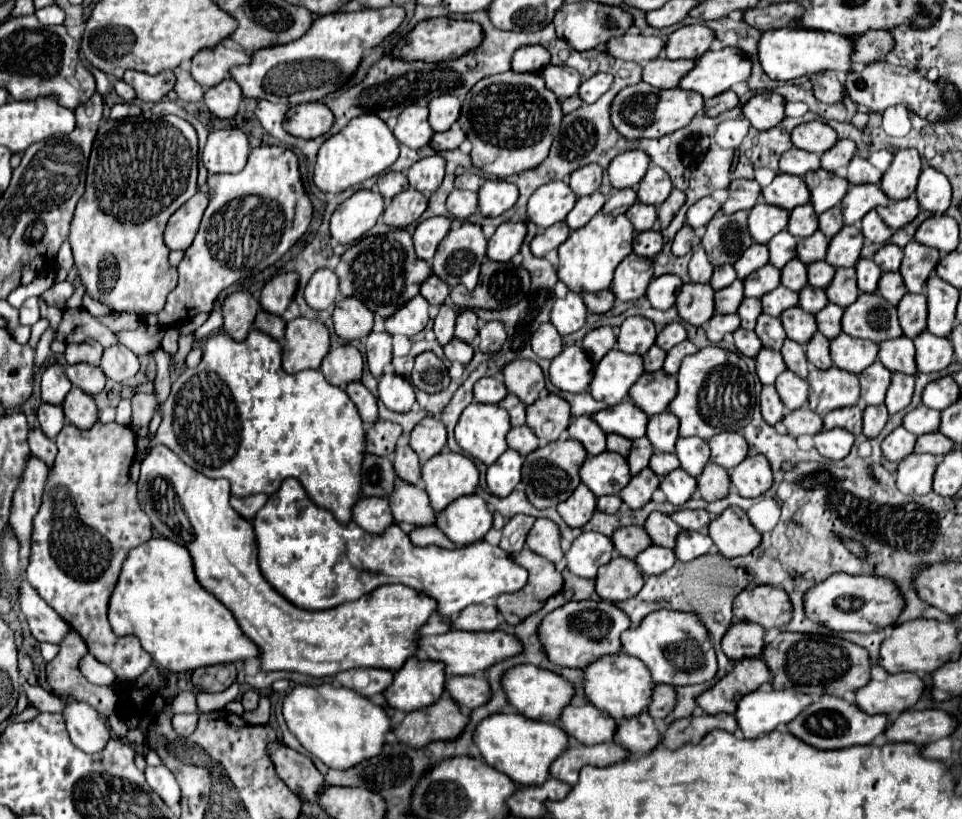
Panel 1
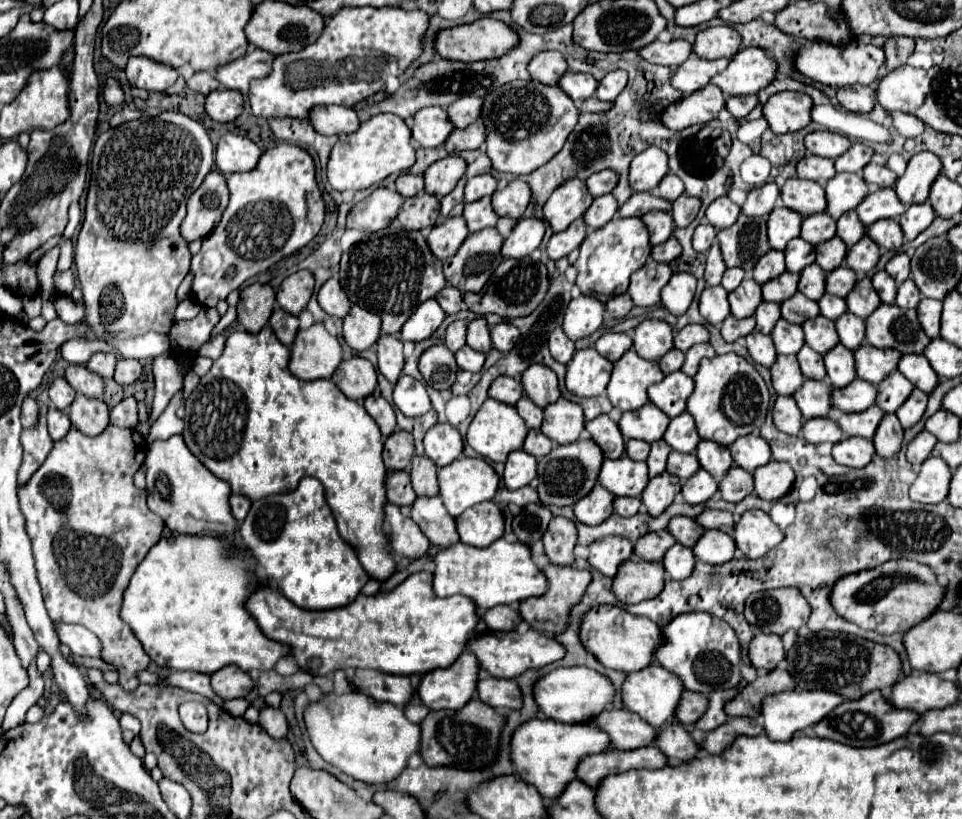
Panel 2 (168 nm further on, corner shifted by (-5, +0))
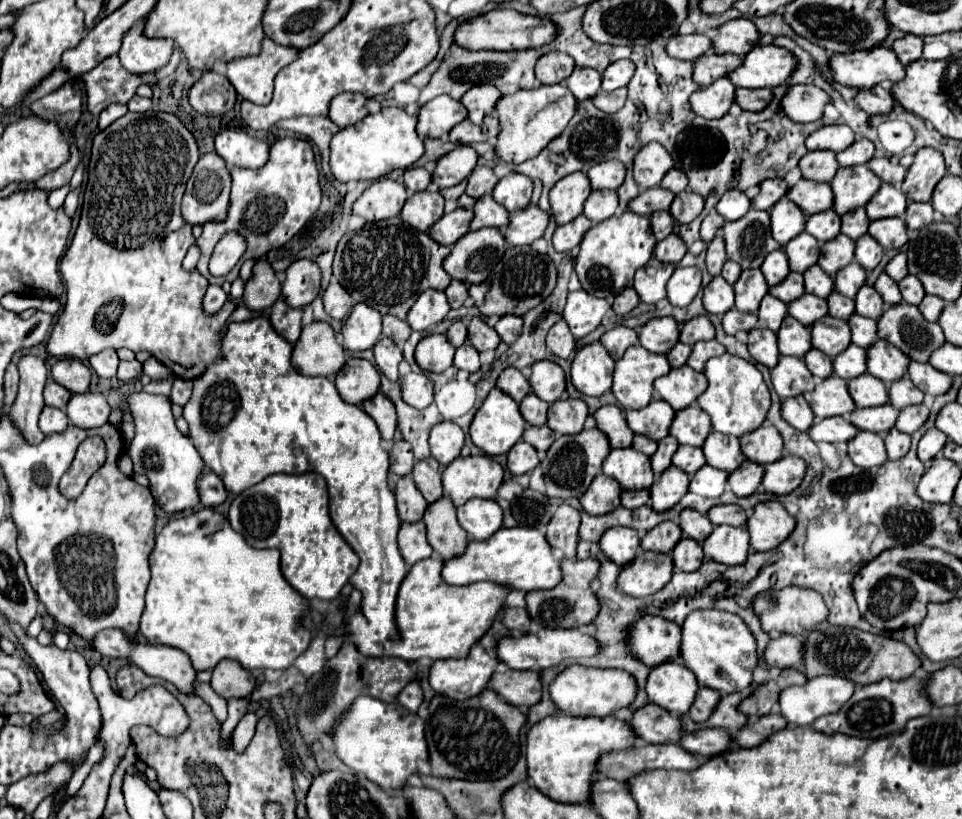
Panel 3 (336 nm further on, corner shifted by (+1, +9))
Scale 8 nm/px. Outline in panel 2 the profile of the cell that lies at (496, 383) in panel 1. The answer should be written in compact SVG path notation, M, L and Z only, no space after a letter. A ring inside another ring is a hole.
M501 375L491 383L489 397L497 399L501 403L507 403L507 405L515 405L523 397L523 387L521 387L521 383L517 379Z

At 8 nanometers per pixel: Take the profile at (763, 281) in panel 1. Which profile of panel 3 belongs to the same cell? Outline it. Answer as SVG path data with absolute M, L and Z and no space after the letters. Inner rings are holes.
M791 272L785 280L785 284L777 284L777 288L769 288L769 294L777 296L779 300L783 300L785 304L791 304L793 300L797 300L799 296L805 294L805 284L803 284L803 274Z

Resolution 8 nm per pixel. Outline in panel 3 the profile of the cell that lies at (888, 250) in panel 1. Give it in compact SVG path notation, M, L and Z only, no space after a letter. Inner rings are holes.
M897 254L897 256L887 264L885 272L887 272L895 282L903 280L903 278L907 276L907 256L905 256L905 254Z

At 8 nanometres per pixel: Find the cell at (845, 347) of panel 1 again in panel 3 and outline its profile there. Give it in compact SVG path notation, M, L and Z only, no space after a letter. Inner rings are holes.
M877 340L873 348L867 348L867 354L869 354L869 374L877 376L885 384L893 384L907 374L911 362L909 356L897 352L897 348L893 348L893 344L889 344L887 340Z

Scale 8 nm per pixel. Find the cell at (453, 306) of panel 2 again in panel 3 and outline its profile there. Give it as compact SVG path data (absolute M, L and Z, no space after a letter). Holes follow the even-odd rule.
M453 280L453 282L449 284L449 288L445 290L445 294L447 294L447 300L449 300L451 308L461 308L461 306L465 304L467 296L469 296L467 284L461 282L461 280Z

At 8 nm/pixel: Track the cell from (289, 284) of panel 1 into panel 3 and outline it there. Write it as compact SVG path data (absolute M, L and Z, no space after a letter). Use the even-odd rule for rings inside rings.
M295 260L287 268L283 282L283 300L291 308L303 308L311 304L321 292L321 270L313 260Z

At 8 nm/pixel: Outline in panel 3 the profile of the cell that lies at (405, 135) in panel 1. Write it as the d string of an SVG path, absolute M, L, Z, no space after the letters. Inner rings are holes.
M437 96L421 106L417 118L417 132L421 138L441 138L467 118L467 110L461 100L455 100L451 96Z

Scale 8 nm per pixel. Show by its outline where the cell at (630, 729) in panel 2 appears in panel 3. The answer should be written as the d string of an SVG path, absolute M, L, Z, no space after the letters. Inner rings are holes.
M647 704L633 714L633 726L639 738L649 744L677 744L683 736L681 716L659 708L657 704Z

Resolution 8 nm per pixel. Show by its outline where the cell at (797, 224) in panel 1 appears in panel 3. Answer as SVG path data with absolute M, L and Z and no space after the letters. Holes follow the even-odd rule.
M829 210L809 216L805 232L815 236L819 242L829 242L839 236L839 228L841 228L841 218L837 216L837 212Z

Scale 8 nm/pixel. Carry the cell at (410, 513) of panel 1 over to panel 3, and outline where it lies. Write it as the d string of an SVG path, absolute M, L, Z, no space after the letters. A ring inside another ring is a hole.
M441 498L425 510L423 522L427 524L429 544L435 552L443 556L443 560L451 560L465 552L469 544L469 536L457 522L455 506L449 498Z

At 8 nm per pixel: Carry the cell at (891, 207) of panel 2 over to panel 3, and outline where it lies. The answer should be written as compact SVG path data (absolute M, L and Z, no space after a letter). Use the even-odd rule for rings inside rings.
M881 184L881 192L877 192L877 196L873 196L873 200L869 200L865 210L871 220L903 216L907 210L907 198L895 186Z

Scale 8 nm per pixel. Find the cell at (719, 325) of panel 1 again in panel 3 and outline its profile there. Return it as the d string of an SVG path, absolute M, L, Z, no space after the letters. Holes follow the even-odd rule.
M735 308L733 310L729 310L725 316L723 316L723 330L727 332L727 334L737 334L739 330L745 330L745 332L749 332L749 330L753 330L757 326L757 314L741 314L741 312L737 312Z

